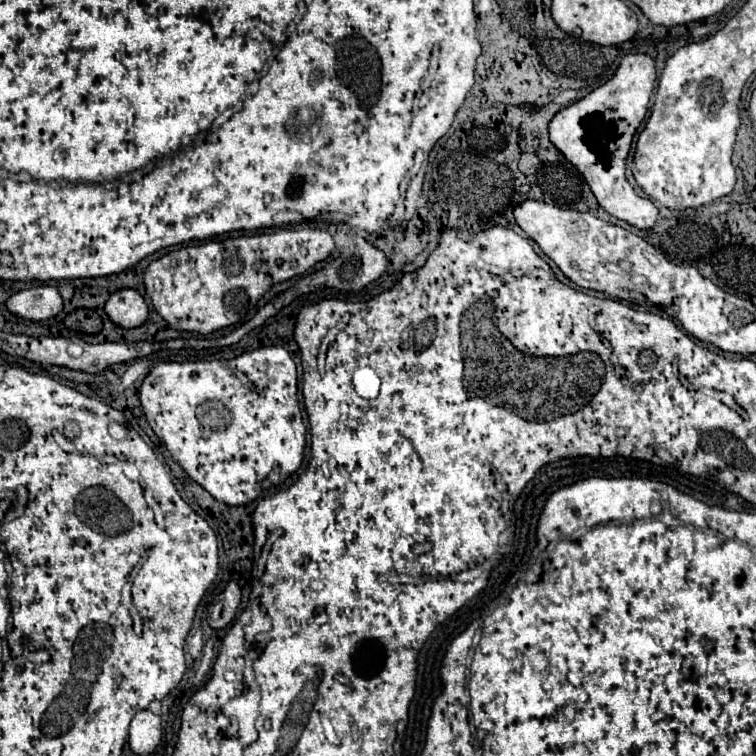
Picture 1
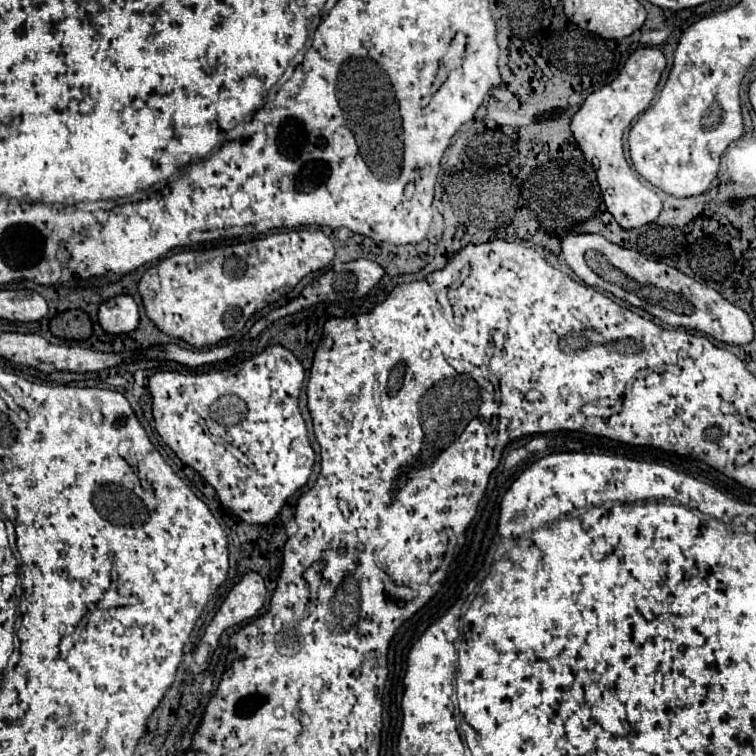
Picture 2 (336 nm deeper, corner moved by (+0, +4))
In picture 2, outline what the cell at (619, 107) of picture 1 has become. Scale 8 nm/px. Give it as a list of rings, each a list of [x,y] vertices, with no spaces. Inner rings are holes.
[[[659,48],[635,50],[625,62],[625,68],[621,70],[621,74],[611,84],[589,94],[571,122],[571,130],[585,158],[589,162],[593,158],[599,160],[597,182],[603,190],[605,206],[623,228],[639,228],[639,226],[651,224],[657,220],[661,212],[661,198],[657,196],[657,192],[647,188],[625,162],[621,138],[625,128],[631,124],[631,120],[651,104],[663,70],[665,70],[665,56]]]

